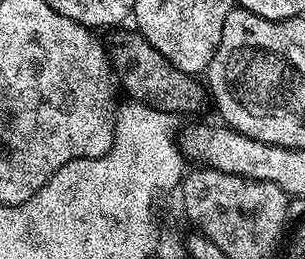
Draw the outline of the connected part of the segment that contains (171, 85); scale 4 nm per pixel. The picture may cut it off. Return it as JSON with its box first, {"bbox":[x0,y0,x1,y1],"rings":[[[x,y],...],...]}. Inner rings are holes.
{"bbox":[108,30,208,114],"rings":[[[114,30],[109,33],[108,39],[111,61],[119,69],[126,68],[126,80],[124,76],[124,92],[130,95],[131,101],[147,104],[161,112],[172,112],[175,114],[183,114],[182,112],[198,112],[205,104],[208,104],[208,88],[205,83],[197,75],[182,72],[176,66],[172,66],[172,62],[168,62],[168,58],[164,58],[164,54],[160,54],[160,50],[156,50],[156,46],[152,46],[143,38],[142,33],[137,30],[131,32],[118,32],[122,30]]]}

